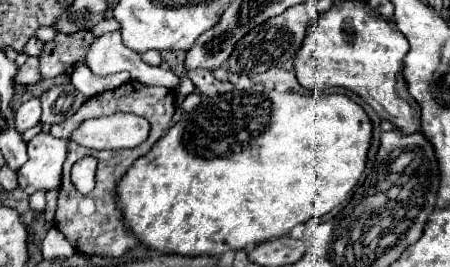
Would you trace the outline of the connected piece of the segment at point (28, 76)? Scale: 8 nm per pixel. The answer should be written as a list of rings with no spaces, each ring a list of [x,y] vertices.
[[[28,57],[28,61],[18,69],[16,75],[16,83],[22,85],[30,85],[30,83],[38,83],[40,77],[40,67],[38,67],[38,57]]]

